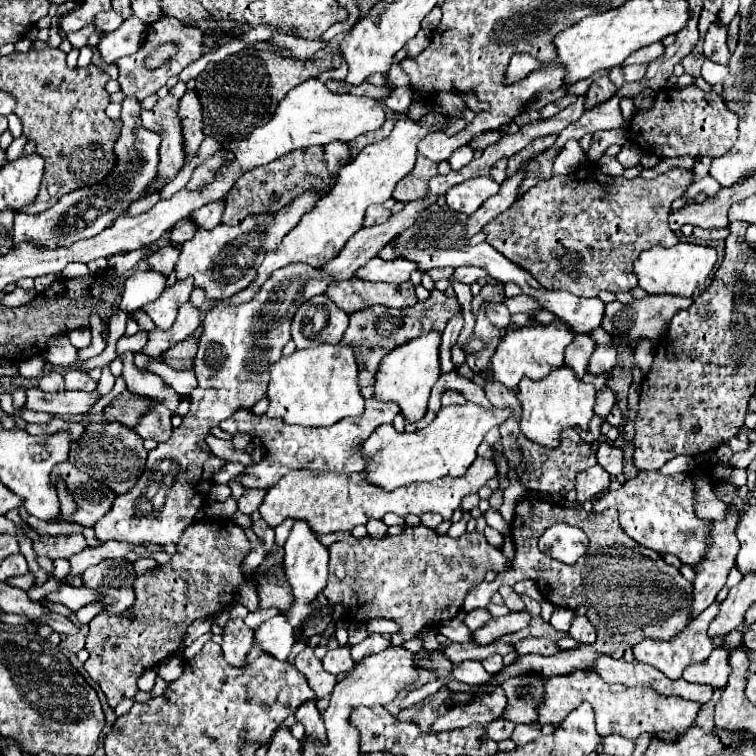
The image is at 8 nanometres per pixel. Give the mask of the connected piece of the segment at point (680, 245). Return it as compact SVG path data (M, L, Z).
M677 242L673 248L655 246L645 250L639 260L635 260L633 272L637 274L639 288L647 294L673 294L673 296L693 296L693 292L705 284L709 272L717 262L717 252L709 246L697 246L687 242Z

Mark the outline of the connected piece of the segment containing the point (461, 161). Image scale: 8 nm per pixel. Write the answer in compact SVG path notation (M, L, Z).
M463 146L463 148L459 148L459 150L455 150L451 154L449 164L451 164L453 170L459 170L459 168L467 166L471 160L473 160L473 148L471 146Z

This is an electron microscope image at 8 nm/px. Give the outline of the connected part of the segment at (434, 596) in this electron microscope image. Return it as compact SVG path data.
M427 526L407 528L399 536L361 540L349 536L329 548L329 582L323 590L329 604L343 604L351 610L353 622L365 624L371 618L395 620L405 640L415 638L423 628L439 628L461 610L465 594L483 582L485 572L501 572L507 560L491 546L483 534L463 534L461 538L439 536Z

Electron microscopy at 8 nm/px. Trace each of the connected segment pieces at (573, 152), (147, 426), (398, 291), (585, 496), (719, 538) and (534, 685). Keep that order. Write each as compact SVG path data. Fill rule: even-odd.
M569 140L565 144L565 148L559 152L559 156L553 162L553 176L561 176L561 174L571 174L577 170L581 158L585 158L585 152L581 150L577 140Z
M157 404L153 406L135 426L135 432L141 438L153 438L157 442L167 442L171 438L173 426L171 426L171 410Z
M351 278L345 282L331 282L331 286L327 286L325 290L325 296L329 296L335 306L339 306L347 314L371 308L375 304L389 308L409 308L417 304L415 286L411 282L383 284Z
M599 464L577 474L577 484L575 484L577 502L591 500L593 496L597 496L599 492L603 492L607 488L609 488L609 474Z
M745 506L739 510L727 510L725 520L713 522L711 526L711 550L703 556L703 562L695 566L695 580L693 580L693 602L691 602L691 618L697 618L709 604L715 602L717 592L725 586L729 570L735 566L735 556L739 552L739 540L735 536L735 526L739 522L739 514L745 512Z
M523 674L503 682L509 706L503 712L503 718L513 724L531 724L537 718L535 704L543 698L545 680L535 674Z

